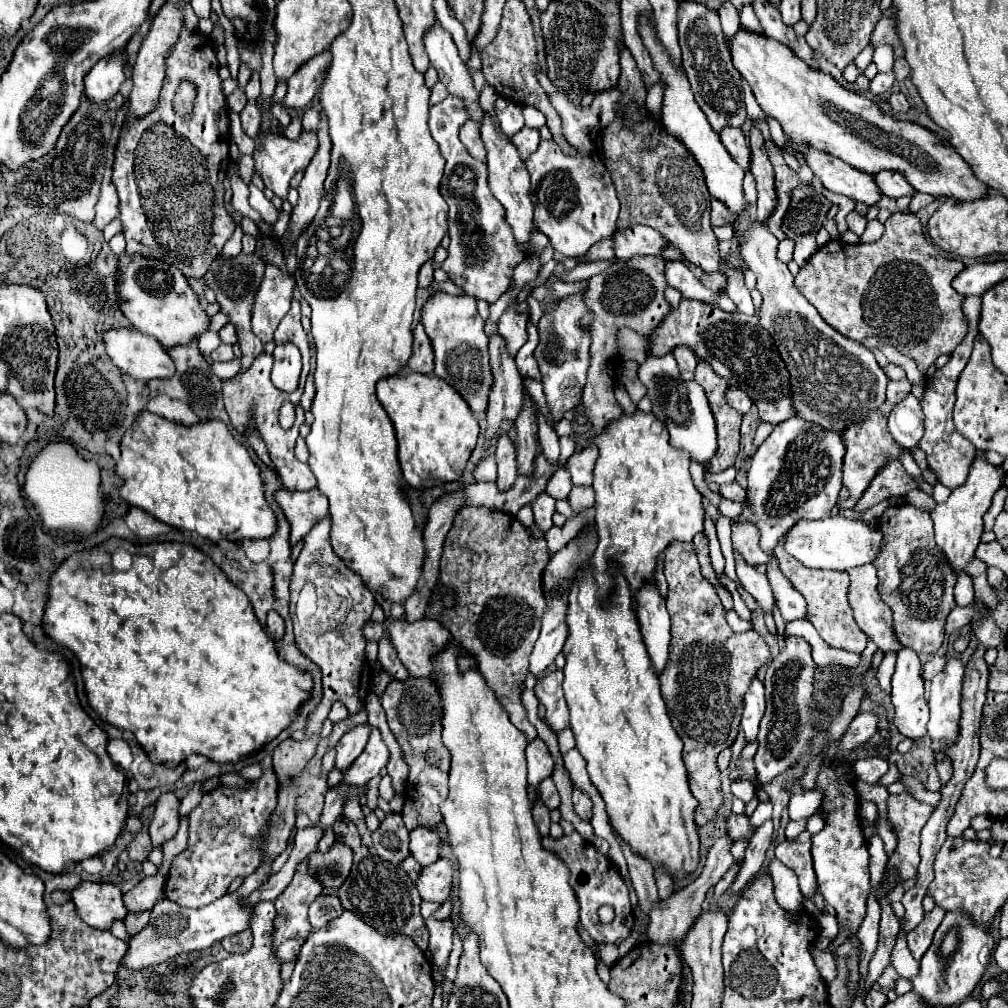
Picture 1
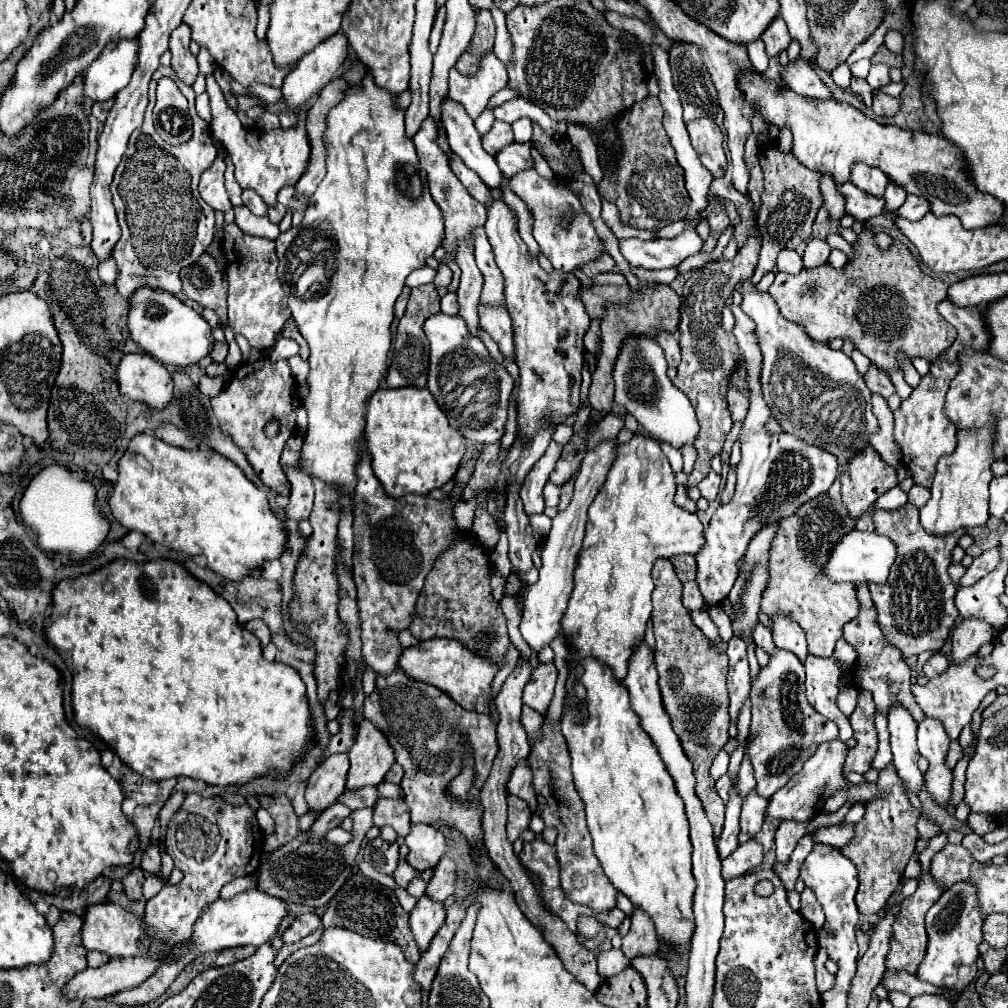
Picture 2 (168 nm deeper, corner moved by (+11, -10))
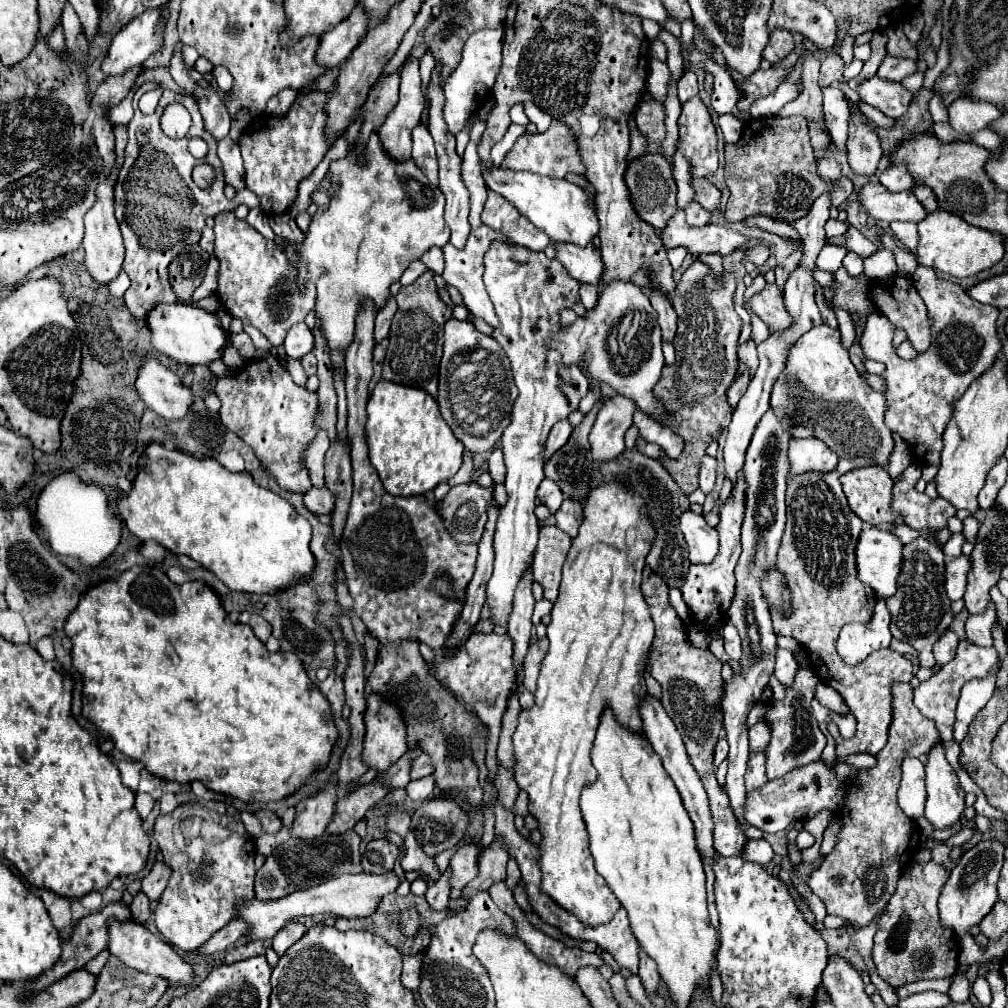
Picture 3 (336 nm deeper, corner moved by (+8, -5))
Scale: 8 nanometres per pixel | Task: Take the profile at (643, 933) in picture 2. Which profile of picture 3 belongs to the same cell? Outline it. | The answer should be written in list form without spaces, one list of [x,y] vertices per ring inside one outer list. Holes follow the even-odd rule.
[[[640,951],[640,969],[638,969],[638,977],[642,979],[644,991],[646,993],[654,993],[660,985],[660,975],[656,971],[656,963],[652,959],[648,959],[648,955],[644,955]]]

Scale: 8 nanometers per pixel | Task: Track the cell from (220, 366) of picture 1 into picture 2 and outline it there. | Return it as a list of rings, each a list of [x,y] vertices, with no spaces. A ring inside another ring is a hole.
[[[205,374],[205,376],[201,376],[201,380],[199,380],[199,390],[201,390],[201,394],[205,394],[205,396],[209,396],[209,398],[217,396],[223,386],[225,386],[225,378],[223,378],[223,376],[207,376],[207,374]]]

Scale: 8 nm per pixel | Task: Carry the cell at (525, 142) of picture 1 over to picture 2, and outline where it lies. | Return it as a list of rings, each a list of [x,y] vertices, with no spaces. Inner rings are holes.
[[[513,142],[513,144],[505,146],[505,148],[495,156],[495,160],[497,160],[501,172],[503,172],[507,178],[511,178],[511,176],[515,176],[517,172],[521,172],[521,170],[533,166],[529,148],[531,148],[531,142],[525,142],[525,144]]]

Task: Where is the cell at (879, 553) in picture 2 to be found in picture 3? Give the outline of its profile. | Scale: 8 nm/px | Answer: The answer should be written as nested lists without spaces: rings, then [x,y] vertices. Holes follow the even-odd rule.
[[[868,527],[856,547],[858,579],[870,585],[882,599],[896,593],[902,567],[902,541],[884,527]]]

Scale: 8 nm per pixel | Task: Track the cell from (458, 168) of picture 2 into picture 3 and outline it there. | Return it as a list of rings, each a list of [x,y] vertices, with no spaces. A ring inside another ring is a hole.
[[[488,191],[488,201],[484,203],[482,211],[482,221],[508,235],[516,245],[522,245],[532,251],[544,251],[546,245],[550,243],[548,235],[544,235],[540,229],[536,229],[528,219],[524,219],[512,203],[496,195],[494,191]]]

